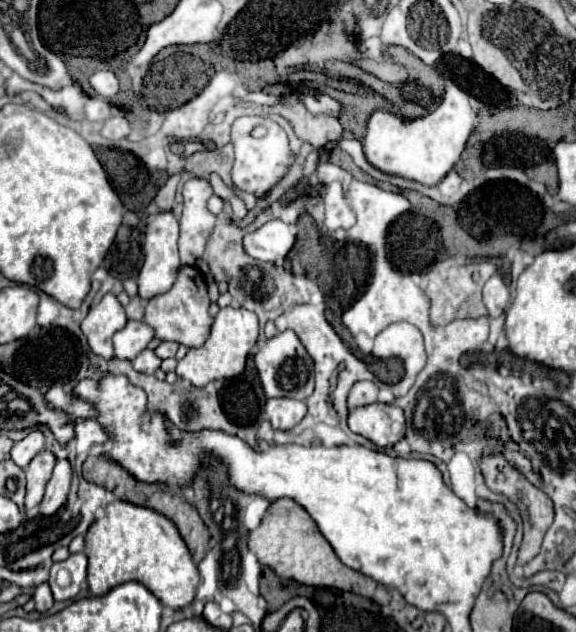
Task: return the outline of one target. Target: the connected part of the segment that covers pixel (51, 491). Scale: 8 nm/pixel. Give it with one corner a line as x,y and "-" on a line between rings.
58,460
54,466
54,474
50,482
46,484
46,494
44,500
40,502
40,514
42,516
54,516
58,508
66,502
68,490
70,490
70,480
72,480
72,468
68,460

